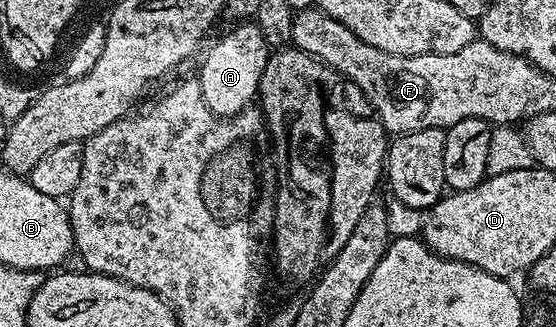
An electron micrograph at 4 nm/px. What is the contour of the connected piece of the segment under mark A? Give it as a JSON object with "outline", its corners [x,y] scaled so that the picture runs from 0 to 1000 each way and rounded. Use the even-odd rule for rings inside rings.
{"outline":[[[428,64],[371,156],[363,220],[353,229],[367,309],[381,346],[412,358],[432,346],[459,312],[471,263],[471,217],[478,208],[482,141],[457,64]]]}

